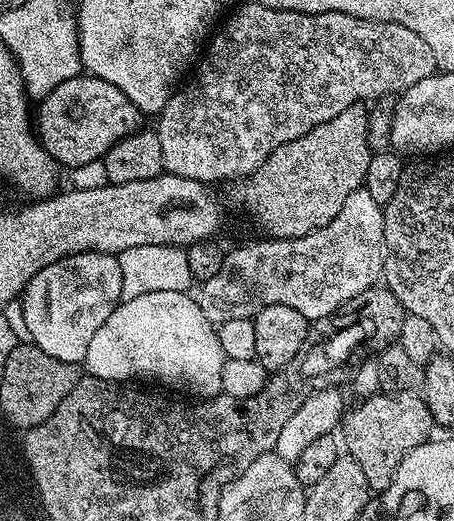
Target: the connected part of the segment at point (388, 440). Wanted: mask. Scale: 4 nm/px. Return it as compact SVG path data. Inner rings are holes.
M379 392L363 398L345 411L340 423L340 442L345 453L364 471L371 491L381 492L392 484L400 460L420 444L431 441L436 427L432 412L428 412L426 402L418 394L395 394Z

